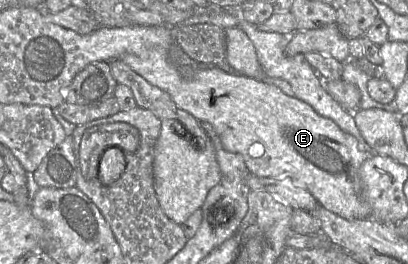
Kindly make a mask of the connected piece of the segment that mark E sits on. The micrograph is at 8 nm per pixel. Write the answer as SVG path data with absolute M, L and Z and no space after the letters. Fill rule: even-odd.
M162 24L159 26L154 26L154 32L159 37L159 44L148 51L143 51L140 55L126 54L122 56L120 60L150 84L166 92L179 109L190 113L198 120L210 123L219 136L222 147L226 151L240 154L251 174L258 177L289 177L294 181L294 183L308 190L317 200L319 205L347 220L372 218L371 208L362 196L362 183L359 175L359 170L362 163L371 155L360 148L358 141L354 136L342 131L333 120L319 115L309 104L299 100L298 98L287 96L275 85L241 74L228 73L214 66L193 65L191 67L186 67L185 69L180 69L178 66L174 65L169 58L170 48L176 44L175 28Z

